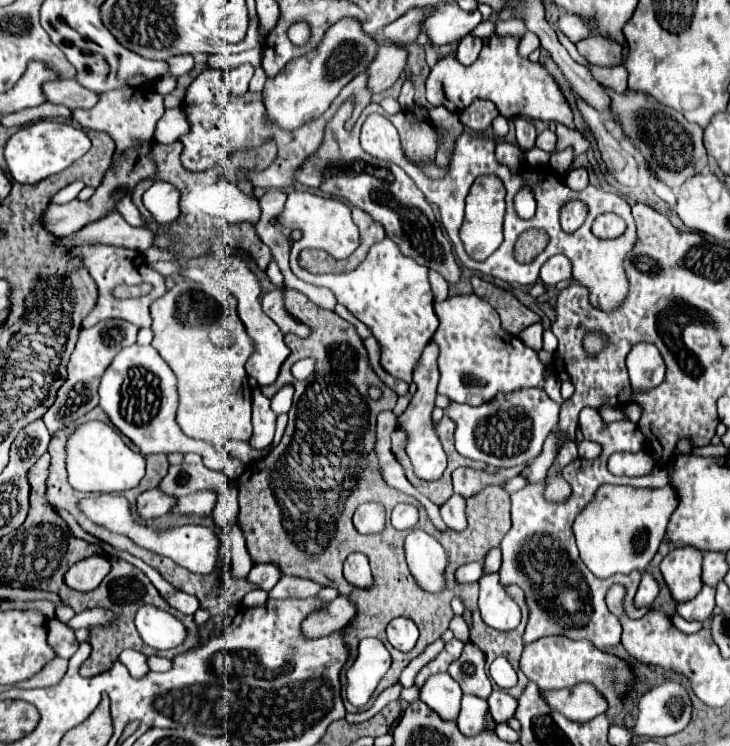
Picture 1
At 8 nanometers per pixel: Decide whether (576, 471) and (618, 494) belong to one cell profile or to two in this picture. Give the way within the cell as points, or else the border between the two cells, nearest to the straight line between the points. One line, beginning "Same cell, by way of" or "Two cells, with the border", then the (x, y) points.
Two cells, with the border (574, 532), (572, 530), (576, 517), (591, 501), (591, 498), (594, 497), (596, 489), (603, 484), (631, 485), (643, 488), (658, 488), (669, 484)

